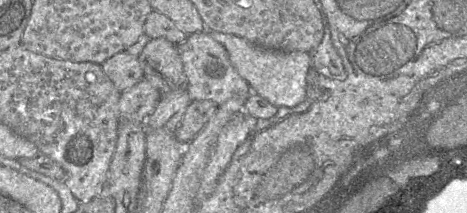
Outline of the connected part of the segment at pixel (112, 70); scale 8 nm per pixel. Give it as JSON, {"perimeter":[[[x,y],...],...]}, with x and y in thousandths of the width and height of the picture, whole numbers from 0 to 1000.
{"perimeter":[[[259,239],[216,300],[218,329],[261,437],[306,371],[306,319],[296,268]]]}

